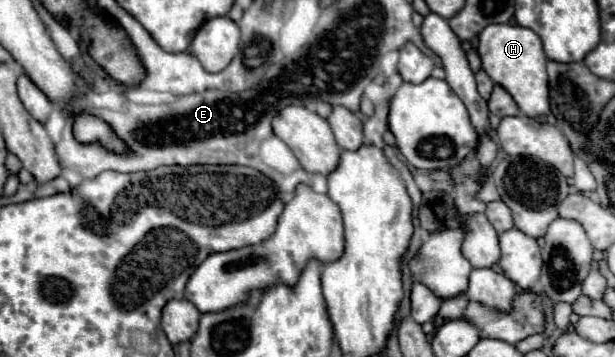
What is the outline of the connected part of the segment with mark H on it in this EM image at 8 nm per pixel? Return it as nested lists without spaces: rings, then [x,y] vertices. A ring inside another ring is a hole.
[[[492,23],[478,35],[478,55],[482,59],[482,69],[494,83],[502,85],[514,97],[524,115],[538,117],[550,111],[546,55],[542,49],[542,39],[532,29],[512,23]]]

